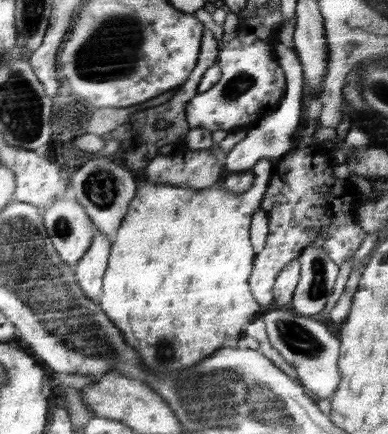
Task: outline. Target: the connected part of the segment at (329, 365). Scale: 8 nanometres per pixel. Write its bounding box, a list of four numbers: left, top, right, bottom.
[263,307,341,399]

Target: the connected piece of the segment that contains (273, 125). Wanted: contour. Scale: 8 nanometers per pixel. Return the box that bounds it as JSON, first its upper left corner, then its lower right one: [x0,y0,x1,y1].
[226,41,304,173]

